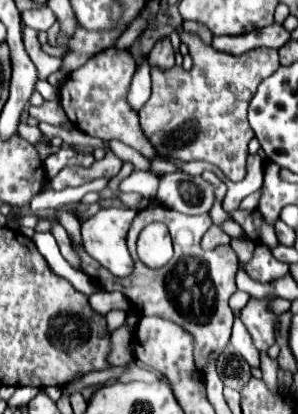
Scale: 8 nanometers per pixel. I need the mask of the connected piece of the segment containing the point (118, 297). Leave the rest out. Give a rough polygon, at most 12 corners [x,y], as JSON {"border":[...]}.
{"border":[[98,290],[90,306],[106,314],[114,308],[128,310],[130,302],[122,292]]}

